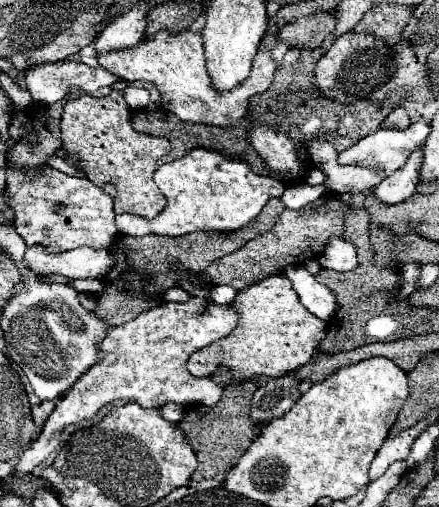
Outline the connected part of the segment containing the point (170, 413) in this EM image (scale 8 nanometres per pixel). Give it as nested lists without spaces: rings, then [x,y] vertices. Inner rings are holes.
[[[166,404],[160,408],[162,418],[168,422],[178,422],[182,418],[182,412],[184,412],[184,406],[176,406],[176,404]]]

